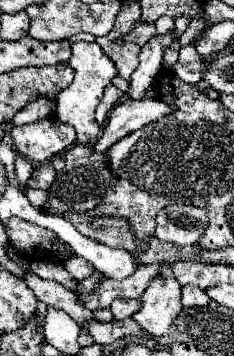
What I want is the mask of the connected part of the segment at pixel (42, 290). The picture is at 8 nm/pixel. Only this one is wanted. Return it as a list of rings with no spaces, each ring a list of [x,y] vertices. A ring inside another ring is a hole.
[[[28,273],[26,275],[26,285],[34,291],[34,295],[44,301],[46,305],[52,305],[52,307],[58,307],[58,309],[64,309],[80,327],[88,321],[94,321],[94,315],[92,311],[88,311],[86,307],[82,307],[78,301],[76,301],[76,295],[72,291],[68,291],[64,285],[56,283],[56,281],[46,281],[46,279],[40,279],[38,275],[34,273]]]

